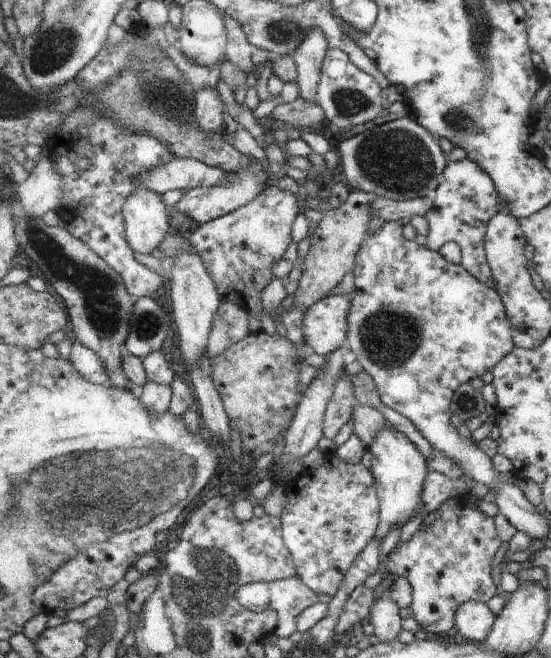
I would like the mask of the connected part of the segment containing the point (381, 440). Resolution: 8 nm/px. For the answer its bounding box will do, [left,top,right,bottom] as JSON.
[368,425,430,542]

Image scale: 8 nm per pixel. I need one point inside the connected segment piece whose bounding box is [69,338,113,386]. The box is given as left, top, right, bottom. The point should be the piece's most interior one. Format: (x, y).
(86, 361)

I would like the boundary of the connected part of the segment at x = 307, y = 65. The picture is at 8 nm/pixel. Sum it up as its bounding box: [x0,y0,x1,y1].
[289,28,327,102]

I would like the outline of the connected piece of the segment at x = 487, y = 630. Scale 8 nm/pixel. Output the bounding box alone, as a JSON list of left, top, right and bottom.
[457,602,497,642]

